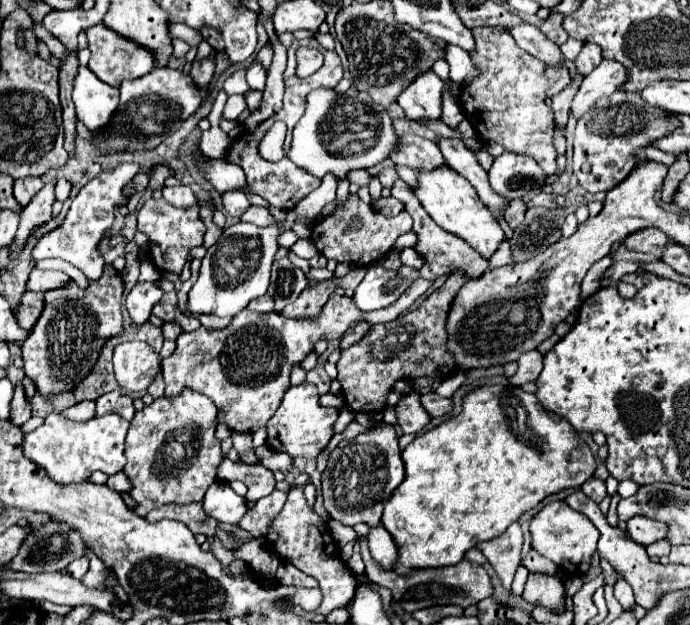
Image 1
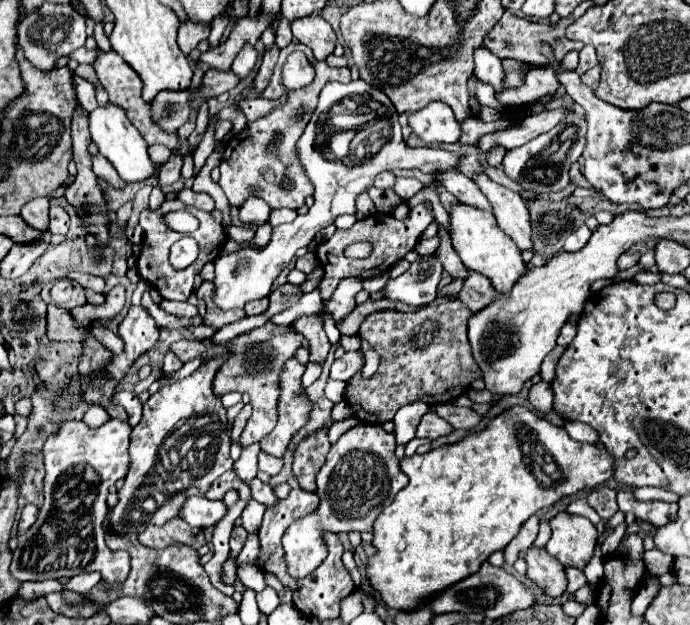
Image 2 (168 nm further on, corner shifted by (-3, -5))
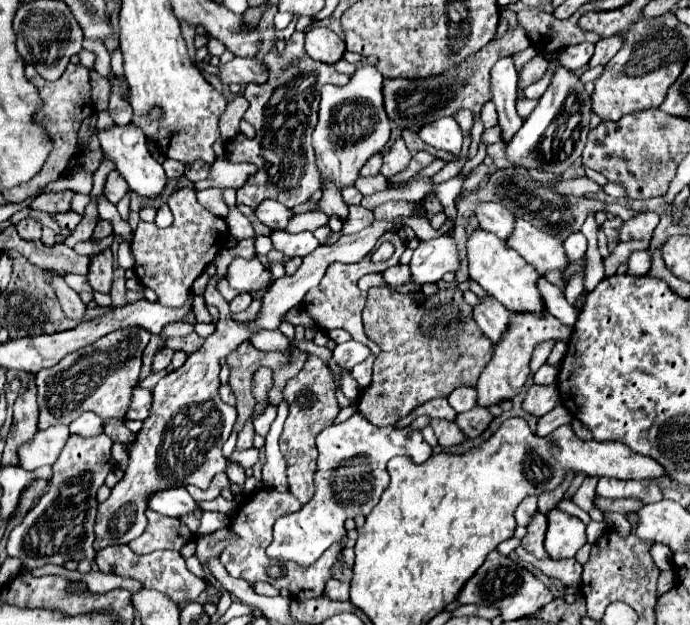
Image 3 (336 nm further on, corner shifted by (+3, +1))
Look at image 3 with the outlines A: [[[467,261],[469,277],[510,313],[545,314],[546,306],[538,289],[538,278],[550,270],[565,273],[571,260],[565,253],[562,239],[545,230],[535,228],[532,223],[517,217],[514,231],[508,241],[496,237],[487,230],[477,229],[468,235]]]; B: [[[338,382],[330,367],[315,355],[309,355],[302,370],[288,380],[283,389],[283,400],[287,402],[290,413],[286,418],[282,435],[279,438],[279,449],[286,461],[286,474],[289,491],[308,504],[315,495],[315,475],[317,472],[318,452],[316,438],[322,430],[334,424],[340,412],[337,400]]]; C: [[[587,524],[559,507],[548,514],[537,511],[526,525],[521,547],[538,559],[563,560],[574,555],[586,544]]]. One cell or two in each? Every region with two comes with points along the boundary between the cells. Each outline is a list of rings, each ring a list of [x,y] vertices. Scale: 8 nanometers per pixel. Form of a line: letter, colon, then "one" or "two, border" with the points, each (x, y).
A: two, border (507, 241), (524, 258), (540, 276)
B: one
C: two, border (547, 514), (546, 531), (542, 542), (548, 556)

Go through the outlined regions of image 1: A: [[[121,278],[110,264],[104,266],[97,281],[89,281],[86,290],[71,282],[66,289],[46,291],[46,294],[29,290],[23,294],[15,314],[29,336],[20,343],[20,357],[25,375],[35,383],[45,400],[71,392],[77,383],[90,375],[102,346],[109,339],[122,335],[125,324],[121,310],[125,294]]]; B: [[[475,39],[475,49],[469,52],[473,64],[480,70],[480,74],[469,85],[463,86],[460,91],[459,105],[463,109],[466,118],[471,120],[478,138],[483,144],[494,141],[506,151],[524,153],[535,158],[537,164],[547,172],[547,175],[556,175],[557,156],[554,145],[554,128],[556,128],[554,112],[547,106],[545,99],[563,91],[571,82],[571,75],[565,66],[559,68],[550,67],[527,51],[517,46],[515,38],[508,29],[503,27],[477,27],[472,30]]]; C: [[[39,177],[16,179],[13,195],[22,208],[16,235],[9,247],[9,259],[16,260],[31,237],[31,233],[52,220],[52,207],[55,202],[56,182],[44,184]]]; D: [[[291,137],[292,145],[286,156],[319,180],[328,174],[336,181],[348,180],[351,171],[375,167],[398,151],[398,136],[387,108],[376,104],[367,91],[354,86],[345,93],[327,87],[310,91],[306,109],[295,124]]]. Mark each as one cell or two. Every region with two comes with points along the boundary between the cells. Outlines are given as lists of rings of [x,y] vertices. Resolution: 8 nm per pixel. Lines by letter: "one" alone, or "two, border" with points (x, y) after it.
A: two, border (44, 294), (42, 312), (32, 327), (30, 334)
B: one
C: two, border (44, 184), (26, 206), (22, 208)
D: one

